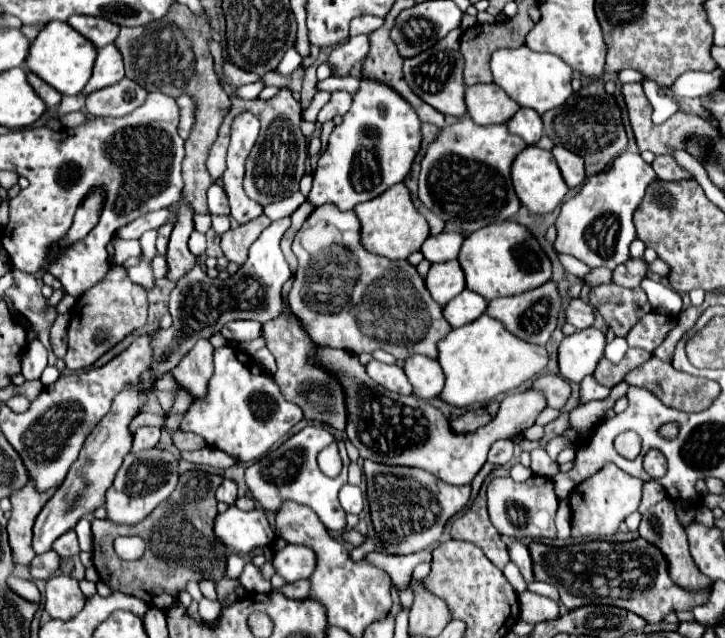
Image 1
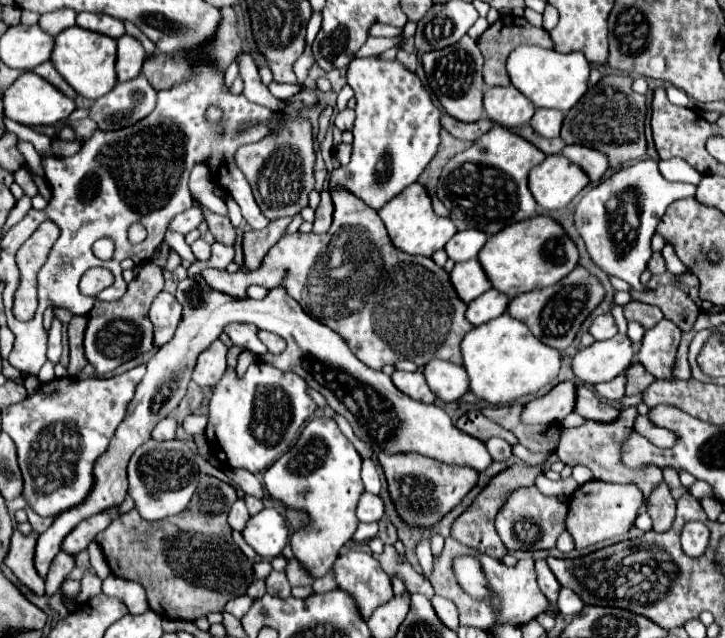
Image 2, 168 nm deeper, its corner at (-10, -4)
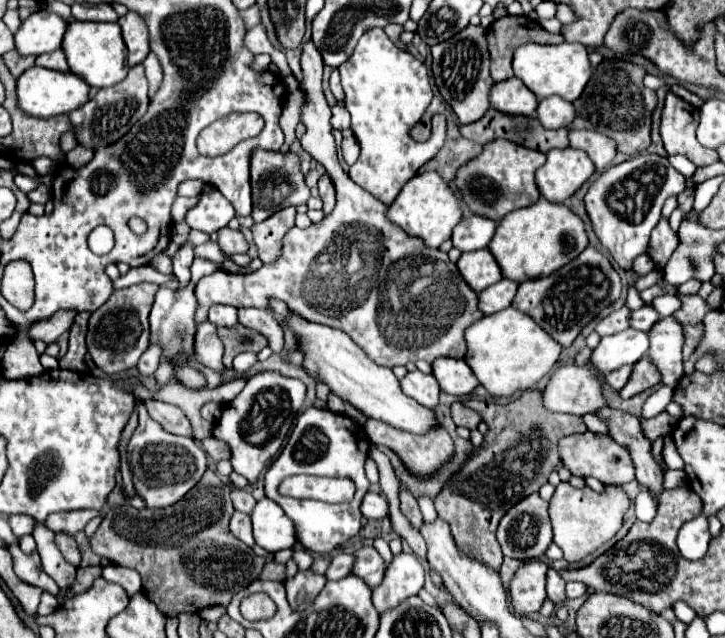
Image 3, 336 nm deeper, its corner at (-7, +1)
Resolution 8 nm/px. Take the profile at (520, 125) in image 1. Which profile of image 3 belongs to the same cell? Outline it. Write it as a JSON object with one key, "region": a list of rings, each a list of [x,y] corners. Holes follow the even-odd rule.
{"region":[[[549,96],[539,102],[537,118],[547,128],[567,128],[575,118],[575,108],[561,96]]]}

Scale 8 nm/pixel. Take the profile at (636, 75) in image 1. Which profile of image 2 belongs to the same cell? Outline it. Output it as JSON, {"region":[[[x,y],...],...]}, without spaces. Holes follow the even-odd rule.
{"region":[[[670,85],[669,87],[666,88],[666,93],[669,97],[669,101],[672,104],[683,107],[690,107],[691,101],[687,94],[684,91],[681,91],[681,89],[678,89],[673,85]]]}

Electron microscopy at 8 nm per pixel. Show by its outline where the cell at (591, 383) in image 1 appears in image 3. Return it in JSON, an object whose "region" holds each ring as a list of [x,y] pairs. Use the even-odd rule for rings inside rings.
{"region":[[[623,366],[623,368],[619,368],[619,370],[609,372],[609,374],[605,376],[605,380],[607,380],[607,384],[609,384],[613,390],[619,392],[619,390],[627,384],[627,380],[629,380],[629,376],[631,376],[631,370],[633,370],[633,366]]]}

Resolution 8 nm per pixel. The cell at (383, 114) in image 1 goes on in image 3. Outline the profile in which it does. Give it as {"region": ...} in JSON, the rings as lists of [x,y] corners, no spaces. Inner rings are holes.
{"region":[[[375,28],[363,34],[355,52],[339,66],[339,72],[345,90],[345,108],[351,114],[351,130],[361,144],[361,156],[351,166],[349,178],[383,204],[391,204],[403,184],[445,142],[445,136],[431,136],[427,142],[415,142],[409,136],[409,130],[421,120],[433,98],[427,68],[413,54],[399,50],[383,30]]]}

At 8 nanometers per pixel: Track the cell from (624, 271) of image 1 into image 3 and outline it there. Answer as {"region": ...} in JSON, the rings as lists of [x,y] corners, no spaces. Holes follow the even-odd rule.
{"region":[[[661,218],[659,226],[653,228],[651,232],[651,242],[649,242],[649,256],[655,262],[657,268],[663,268],[667,264],[667,260],[671,258],[671,254],[675,252],[675,248],[679,246],[679,238],[677,234],[671,230],[669,220]]]}

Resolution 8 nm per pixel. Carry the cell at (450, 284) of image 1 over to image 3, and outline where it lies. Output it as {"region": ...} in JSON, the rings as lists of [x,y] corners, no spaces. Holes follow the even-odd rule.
{"region":[[[487,248],[475,250],[475,252],[463,252],[457,266],[459,266],[459,272],[463,274],[463,278],[467,280],[467,284],[477,292],[485,290],[487,286],[491,286],[503,278],[497,260],[493,258],[493,254]]]}

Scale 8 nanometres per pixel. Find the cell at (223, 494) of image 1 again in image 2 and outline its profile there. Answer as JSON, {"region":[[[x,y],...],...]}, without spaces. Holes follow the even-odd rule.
{"region":[[[240,497],[240,499],[236,499],[236,503],[232,505],[232,509],[230,509],[230,513],[228,513],[228,523],[230,523],[230,527],[232,529],[236,529],[236,531],[242,531],[242,527],[246,525],[246,521],[248,521],[248,509],[246,509],[246,503],[244,503],[244,499]]]}

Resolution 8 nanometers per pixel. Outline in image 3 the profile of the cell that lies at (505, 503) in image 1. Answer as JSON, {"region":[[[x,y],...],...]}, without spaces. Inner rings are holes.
{"region":[[[535,492],[527,498],[523,498],[523,502],[517,502],[515,508],[511,508],[503,520],[499,522],[497,528],[497,542],[503,550],[503,556],[527,562],[527,560],[535,560],[541,558],[547,550],[547,546],[553,540],[553,530],[551,530],[551,520],[547,514],[547,502]]]}

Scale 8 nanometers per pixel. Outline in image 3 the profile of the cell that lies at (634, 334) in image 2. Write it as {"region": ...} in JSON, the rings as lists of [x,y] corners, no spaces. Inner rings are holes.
{"region":[[[645,304],[643,308],[639,308],[631,314],[631,326],[637,330],[643,330],[643,332],[649,332],[657,320],[659,320],[659,312],[651,304],[649,306]]]}

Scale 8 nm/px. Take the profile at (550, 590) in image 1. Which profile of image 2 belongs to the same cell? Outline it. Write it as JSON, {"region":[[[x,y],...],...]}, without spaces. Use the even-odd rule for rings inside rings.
{"region":[[[562,587],[558,593],[558,609],[562,615],[576,615],[580,613],[584,607],[584,603],[578,599],[578,595],[574,595],[574,591]]]}

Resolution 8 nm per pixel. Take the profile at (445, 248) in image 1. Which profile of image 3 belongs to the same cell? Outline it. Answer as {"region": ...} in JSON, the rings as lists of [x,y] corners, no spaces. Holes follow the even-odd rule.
{"region":[[[471,214],[471,216],[463,218],[455,226],[453,238],[451,238],[453,246],[459,248],[461,252],[471,252],[471,250],[485,248],[493,238],[495,228],[497,228],[497,224],[493,220],[477,216],[477,214]]]}

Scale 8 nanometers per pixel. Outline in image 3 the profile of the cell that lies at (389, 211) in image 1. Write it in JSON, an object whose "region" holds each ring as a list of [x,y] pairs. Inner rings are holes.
{"region":[[[423,172],[423,174],[415,174],[403,186],[403,190],[395,198],[395,202],[389,206],[389,214],[387,216],[397,226],[401,226],[407,234],[419,236],[419,238],[423,238],[427,242],[427,246],[439,248],[441,242],[451,238],[453,228],[461,220],[461,206],[459,206],[459,198],[449,188],[449,182],[443,180],[441,174]]]}

